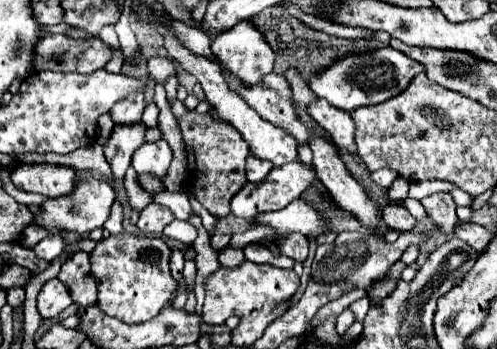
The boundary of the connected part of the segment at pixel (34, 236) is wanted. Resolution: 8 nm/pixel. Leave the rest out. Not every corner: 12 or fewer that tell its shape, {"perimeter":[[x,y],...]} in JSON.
{"perimeter":[[28,225],[22,233],[22,245],[34,249],[46,237],[46,229]]}

